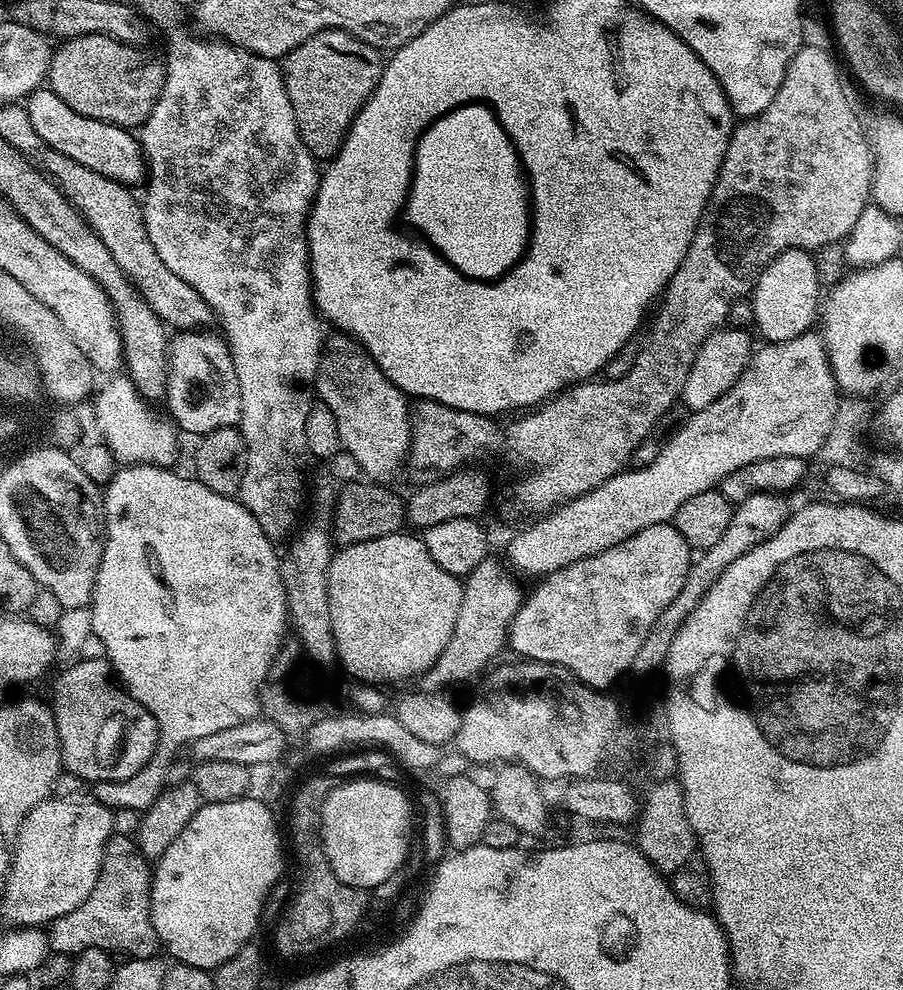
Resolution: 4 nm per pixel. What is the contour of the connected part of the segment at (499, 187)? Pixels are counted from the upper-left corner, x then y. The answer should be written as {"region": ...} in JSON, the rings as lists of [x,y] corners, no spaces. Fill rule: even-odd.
{"region":[[[483,103],[464,104],[424,129],[416,146],[406,216],[408,212],[415,231],[463,276],[491,282],[525,255],[530,239],[530,192],[512,139],[499,123],[484,124],[484,111]]]}

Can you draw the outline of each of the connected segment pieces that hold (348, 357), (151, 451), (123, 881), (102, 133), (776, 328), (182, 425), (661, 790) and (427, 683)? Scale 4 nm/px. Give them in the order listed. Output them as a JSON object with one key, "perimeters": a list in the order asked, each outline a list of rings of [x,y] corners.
{"perimeters":[[[[332,334],[336,336],[327,337],[326,343],[323,345],[320,361],[318,362],[318,370],[316,371],[316,387],[314,389],[315,395],[318,397],[319,403],[325,404],[330,410],[330,414],[334,414],[334,419],[338,422],[338,434],[340,435],[340,443],[345,453],[349,452],[352,455],[352,460],[365,472],[363,474],[369,481],[387,485],[390,480],[394,479],[400,472],[400,467],[405,467],[408,459],[408,448],[412,444],[412,421],[410,419],[410,400],[401,392],[398,386],[394,386],[390,382],[390,378],[386,378],[386,374],[382,374],[382,370],[375,362],[372,361],[368,351],[360,344],[357,344],[351,336],[347,334]]],[[[116,374],[114,381],[115,384],[105,388],[99,402],[103,434],[106,436],[104,445],[121,465],[153,464],[155,468],[172,468],[176,460],[177,429],[167,419],[159,420],[148,413],[149,405],[127,375]]],[[[114,834],[107,840],[94,890],[86,894],[82,906],[47,925],[46,935],[51,951],[65,952],[71,957],[87,948],[101,948],[113,954],[121,952],[121,957],[133,960],[157,955],[158,941],[152,921],[152,872],[133,837],[131,840],[128,836]]],[[[41,86],[27,97],[28,117],[38,130],[38,138],[46,142],[56,152],[66,154],[66,158],[74,158],[82,166],[110,178],[125,186],[143,185],[146,180],[146,159],[140,141],[129,129],[119,128],[116,124],[107,124],[94,118],[86,118],[78,114],[51,87]]],[[[791,248],[775,256],[757,276],[750,299],[755,331],[760,331],[765,341],[781,344],[809,331],[815,320],[817,323],[818,309],[822,304],[822,289],[814,270],[813,253],[807,248]]],[[[208,330],[177,331],[171,337],[167,350],[163,397],[168,402],[167,415],[181,433],[193,432],[196,438],[219,428],[237,427],[242,410],[238,374],[234,374],[232,353],[219,335],[211,336],[210,333]]],[[[679,779],[657,780],[651,786],[653,788],[649,790],[648,797],[642,800],[634,843],[660,873],[671,874],[697,855],[696,836],[686,818],[684,791],[680,788]]],[[[489,558],[474,566],[470,575],[463,577],[462,606],[458,606],[454,634],[450,634],[450,642],[446,642],[442,654],[438,654],[435,662],[419,677],[419,687],[423,691],[448,690],[451,684],[464,684],[476,675],[479,677],[493,663],[491,660],[499,654],[500,646],[505,645],[508,628],[526,596],[523,591],[520,593],[521,581],[501,561],[500,564],[495,558]]]]}

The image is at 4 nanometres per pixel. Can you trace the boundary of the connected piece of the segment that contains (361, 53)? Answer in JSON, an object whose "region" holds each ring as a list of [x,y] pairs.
{"region":[[[333,28],[306,38],[306,42],[283,57],[286,94],[290,98],[302,142],[313,156],[331,158],[336,155],[360,107],[378,86],[384,65],[381,49]]]}

